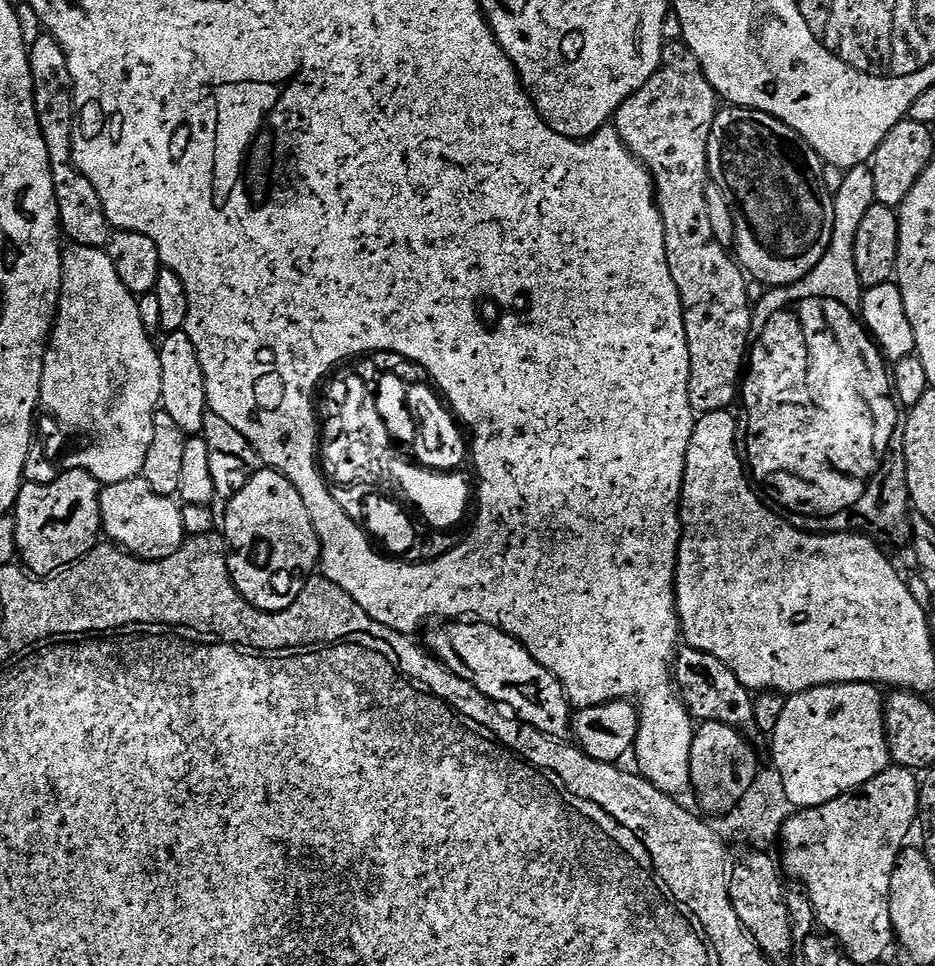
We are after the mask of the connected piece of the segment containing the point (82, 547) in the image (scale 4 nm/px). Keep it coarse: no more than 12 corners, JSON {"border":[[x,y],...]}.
{"border":[[80,468],[16,499],[31,575],[72,567],[102,536],[102,485]]}

